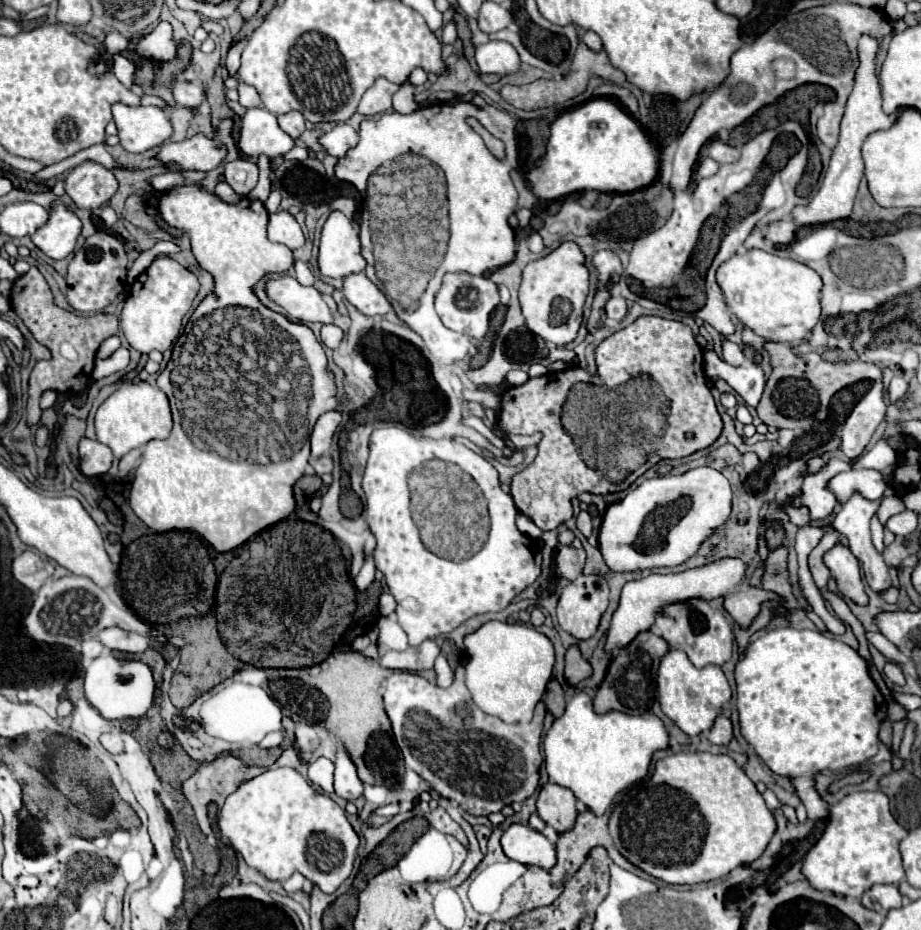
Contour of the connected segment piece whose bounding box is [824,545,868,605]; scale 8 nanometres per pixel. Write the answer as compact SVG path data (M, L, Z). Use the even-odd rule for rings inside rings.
M836 545L824 555L824 565L830 569L832 579L838 585L840 595L856 605L868 605L864 583L860 581L860 561L844 545Z

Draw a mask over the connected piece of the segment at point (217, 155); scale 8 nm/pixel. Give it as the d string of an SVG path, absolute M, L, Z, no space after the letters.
M198 133L180 143L166 141L158 153L158 159L164 165L178 163L184 169L196 169L196 171L210 171L222 165L224 157L226 147L222 139L218 135L204 135L204 133Z

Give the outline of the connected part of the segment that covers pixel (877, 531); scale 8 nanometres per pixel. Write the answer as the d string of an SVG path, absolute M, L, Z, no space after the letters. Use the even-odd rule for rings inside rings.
M876 517L872 519L872 543L880 553L884 551L884 525Z

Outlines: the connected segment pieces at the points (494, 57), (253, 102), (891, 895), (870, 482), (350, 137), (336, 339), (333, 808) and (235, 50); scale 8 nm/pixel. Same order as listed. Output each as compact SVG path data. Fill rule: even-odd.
M488 41L484 45L478 45L474 57L480 73L512 75L520 67L518 53L510 43L504 41Z
M238 81L238 93L240 93L240 105L250 109L250 107L262 107L262 101L260 101L260 95L256 93L254 87Z
M874 885L862 895L862 905L874 911L890 911L894 907L902 907L902 903L898 885Z
M850 471L850 473L838 473L830 483L826 485L836 495L838 503L846 503L852 493L860 493L864 499L876 501L884 495L884 479L878 471Z
M338 123L334 129L320 135L318 143L328 155L340 159L342 155L346 155L348 149L352 149L358 143L358 131L348 123Z
M324 325L324 327L322 327L320 339L322 339L322 343L324 343L326 347L336 349L336 347L340 345L342 337L344 337L344 333L342 333L342 329L340 329L340 327L336 327L336 325Z
M270 767L256 779L240 785L238 791L234 791L220 809L218 825L222 835L232 841L232 847L244 857L244 861L268 879L284 881L292 873L300 871L324 893L334 893L348 879L360 843L356 831L346 819L346 811L328 795L318 793L296 769L288 767Z
M244 41L236 43L230 51L228 51L228 57L226 57L226 69L228 69L228 75L234 77L238 73L238 67L240 67L240 53L244 49Z

